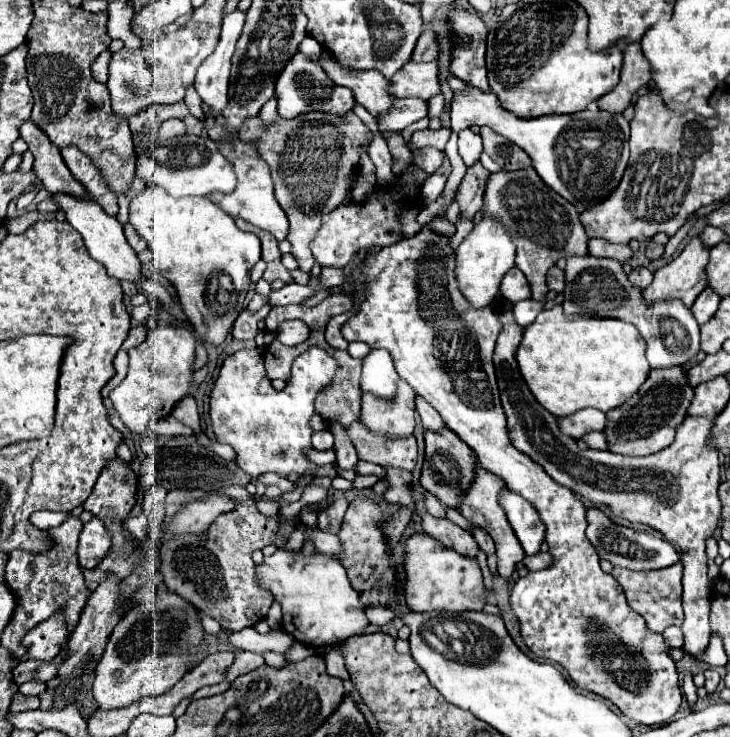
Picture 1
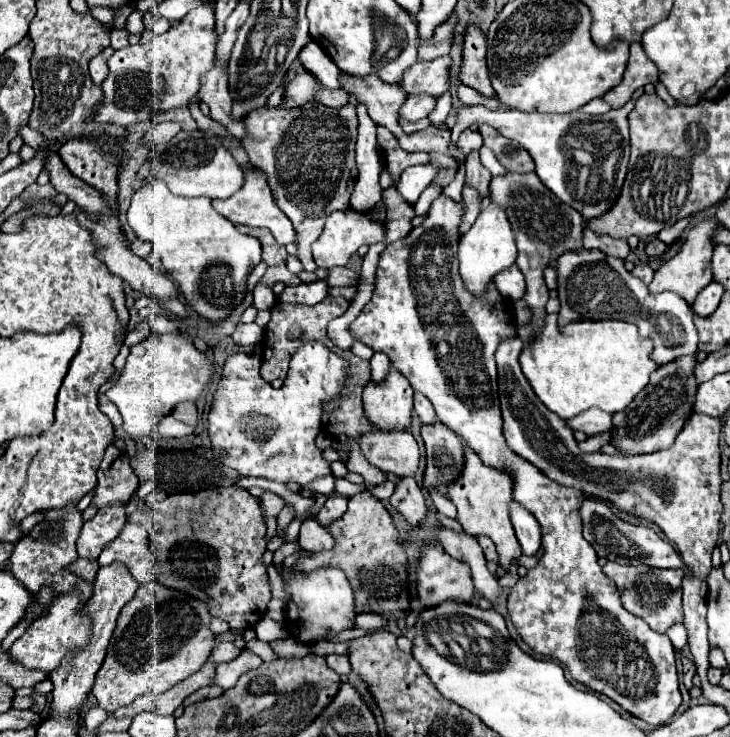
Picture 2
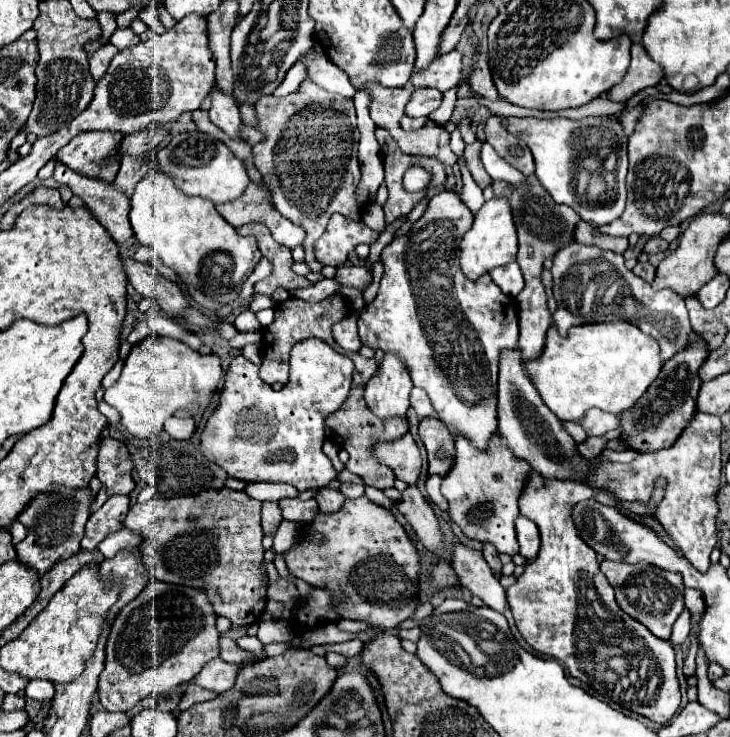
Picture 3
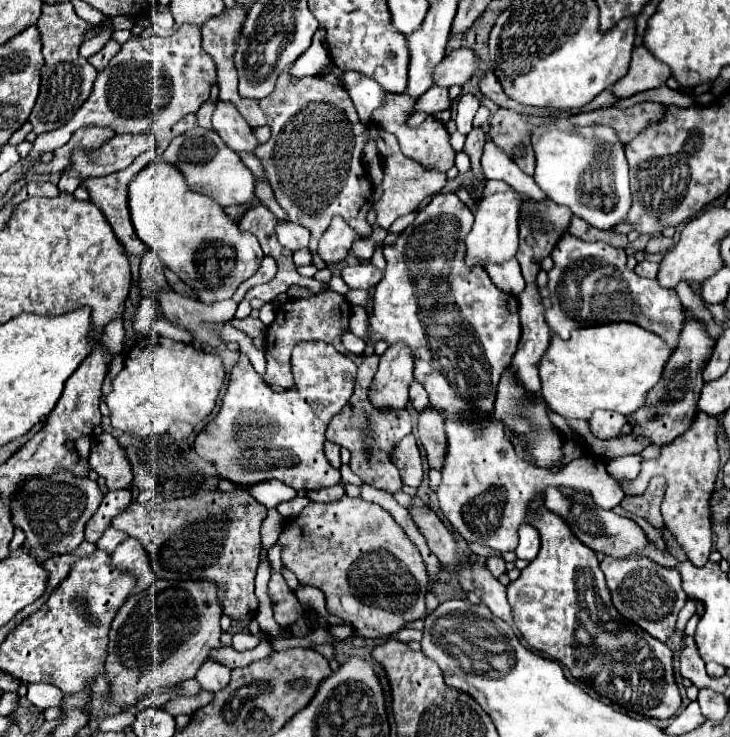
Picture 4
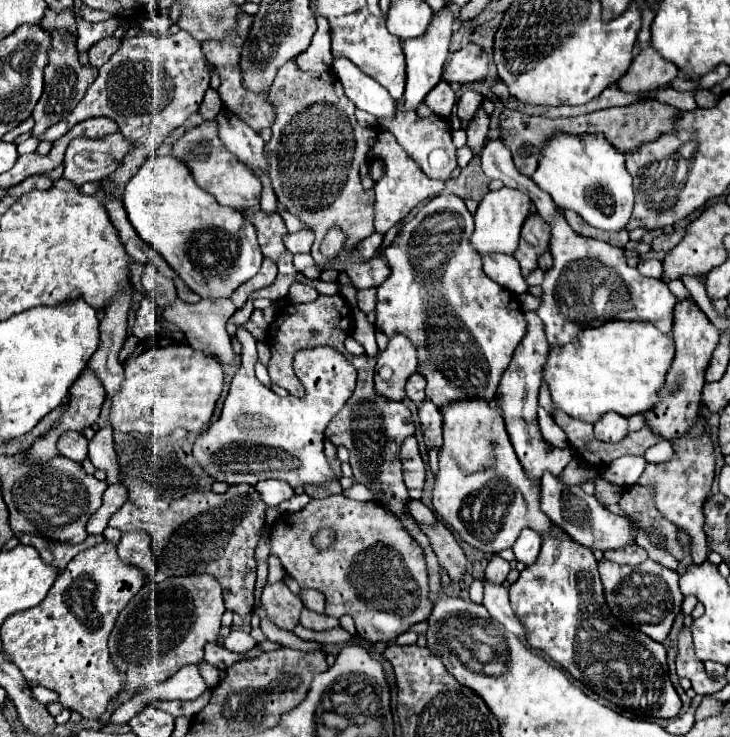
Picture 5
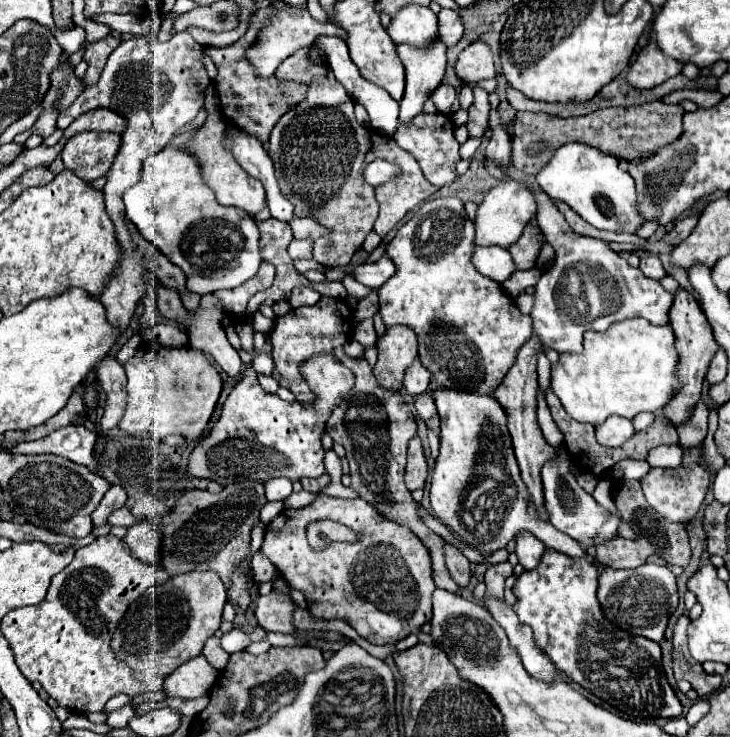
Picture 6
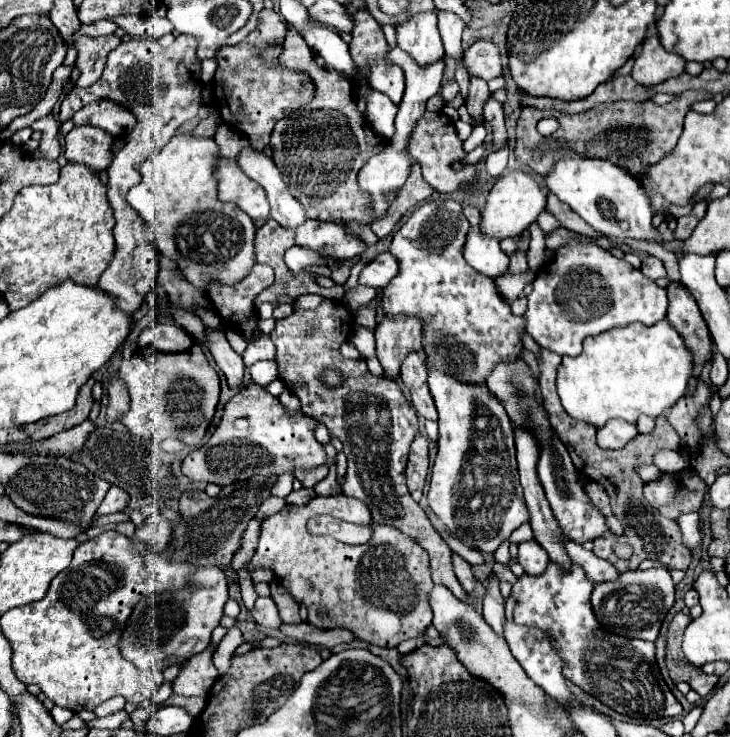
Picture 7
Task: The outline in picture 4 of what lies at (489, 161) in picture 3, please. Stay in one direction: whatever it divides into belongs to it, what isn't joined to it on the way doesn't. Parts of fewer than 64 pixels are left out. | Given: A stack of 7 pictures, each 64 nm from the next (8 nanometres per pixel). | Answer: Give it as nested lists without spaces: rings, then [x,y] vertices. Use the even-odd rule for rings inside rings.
[[[492,142],[484,144],[484,154],[482,154],[482,170],[486,174],[486,178],[494,178],[494,180],[504,180],[506,184],[510,184],[516,192],[520,192],[522,196],[530,196],[536,202],[546,200],[544,192],[540,190],[540,186],[534,182],[532,176],[524,174],[512,160],[508,160],[508,156],[494,146]]]

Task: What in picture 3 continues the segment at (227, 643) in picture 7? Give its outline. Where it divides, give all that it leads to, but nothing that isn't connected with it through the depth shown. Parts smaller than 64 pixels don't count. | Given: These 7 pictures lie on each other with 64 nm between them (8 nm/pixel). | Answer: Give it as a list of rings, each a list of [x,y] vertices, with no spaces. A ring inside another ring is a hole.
[[[242,636],[242,638],[238,638],[238,644],[240,644],[240,648],[246,650],[246,652],[254,652],[254,654],[262,656],[264,644],[262,644],[256,636]]]

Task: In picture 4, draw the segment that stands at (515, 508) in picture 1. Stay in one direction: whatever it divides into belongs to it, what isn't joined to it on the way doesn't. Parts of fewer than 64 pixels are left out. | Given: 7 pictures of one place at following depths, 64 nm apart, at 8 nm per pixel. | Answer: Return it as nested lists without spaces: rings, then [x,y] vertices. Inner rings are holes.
[[[520,524],[518,528],[520,544],[516,548],[516,556],[522,560],[534,560],[540,550],[540,536],[532,524]]]

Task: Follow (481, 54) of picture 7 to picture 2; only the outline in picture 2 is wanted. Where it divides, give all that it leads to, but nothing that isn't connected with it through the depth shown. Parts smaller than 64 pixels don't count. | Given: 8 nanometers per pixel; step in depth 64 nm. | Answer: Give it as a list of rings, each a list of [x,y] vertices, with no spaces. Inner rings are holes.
[[[440,56],[430,62],[416,62],[412,64],[412,68],[408,68],[404,80],[400,80],[400,86],[406,90],[406,94],[440,96],[450,86],[448,66],[450,66],[448,56]]]

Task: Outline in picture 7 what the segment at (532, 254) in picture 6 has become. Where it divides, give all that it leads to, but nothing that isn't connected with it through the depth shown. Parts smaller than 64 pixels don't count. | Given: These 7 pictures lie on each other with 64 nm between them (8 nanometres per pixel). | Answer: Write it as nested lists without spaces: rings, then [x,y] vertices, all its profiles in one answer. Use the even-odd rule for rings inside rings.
[[[522,232],[520,240],[520,248],[516,248],[516,252],[510,256],[510,273],[526,272],[528,270],[528,262],[526,262],[526,252],[528,252],[528,242],[530,242],[530,232]]]

